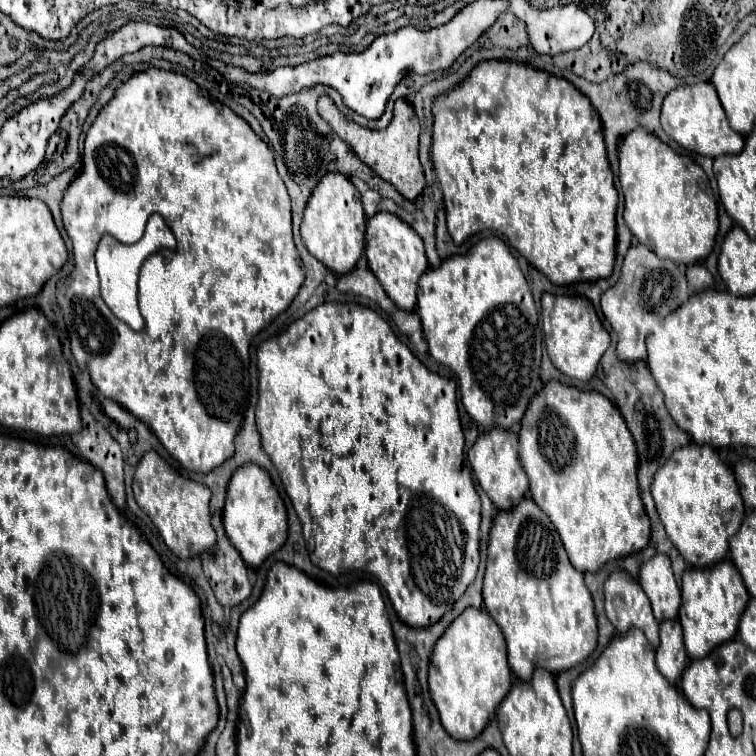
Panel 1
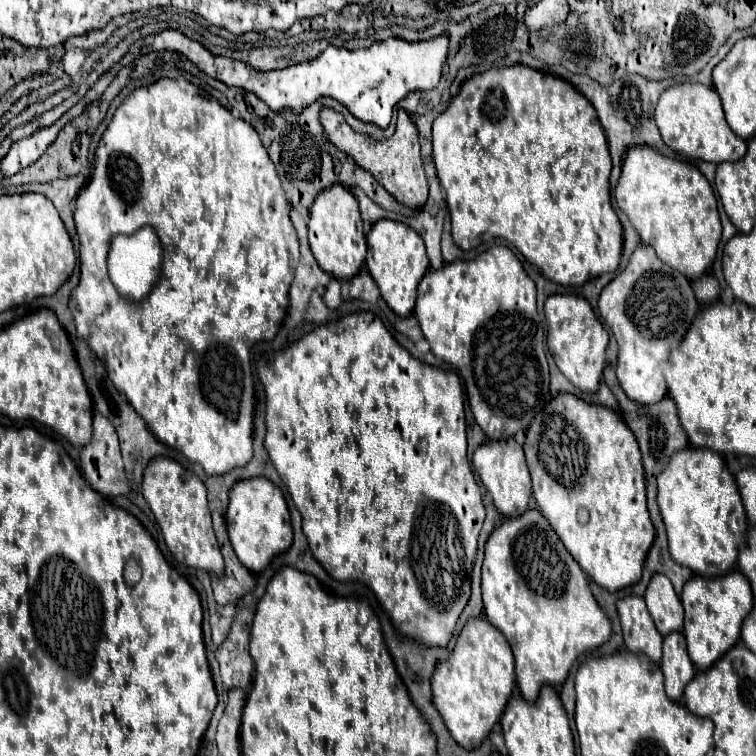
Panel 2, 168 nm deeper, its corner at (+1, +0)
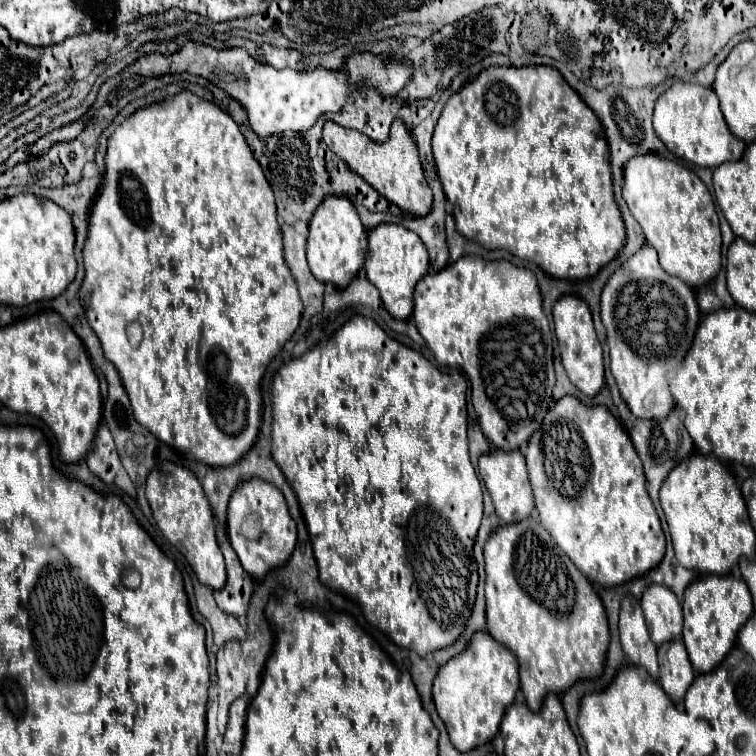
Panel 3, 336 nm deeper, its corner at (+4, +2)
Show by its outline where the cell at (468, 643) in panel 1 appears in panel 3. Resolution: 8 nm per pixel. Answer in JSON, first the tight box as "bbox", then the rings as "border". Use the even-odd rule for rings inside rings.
{"bbox":[433,630,519,752],"border":[[[485,630],[475,632],[471,642],[467,644],[467,648],[463,652],[459,652],[457,656],[453,656],[445,666],[439,668],[435,682],[433,682],[433,700],[435,700],[441,720],[447,726],[453,746],[461,752],[469,752],[479,746],[479,736],[481,736],[481,746],[485,742],[489,742],[497,734],[501,716],[503,716],[505,708],[509,704],[513,704],[517,690],[519,690],[519,666],[517,666],[517,658],[513,656],[513,652],[507,646],[503,646],[501,642],[497,642],[489,632],[485,632]]]}

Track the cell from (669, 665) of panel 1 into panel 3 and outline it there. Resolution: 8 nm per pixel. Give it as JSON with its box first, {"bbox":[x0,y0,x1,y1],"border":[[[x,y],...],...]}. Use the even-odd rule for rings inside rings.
{"bbox":[659,638,695,704],"border":[[[681,638],[669,640],[659,646],[659,684],[667,692],[673,704],[679,704],[689,684],[695,678],[695,670],[689,662],[685,644]]]}

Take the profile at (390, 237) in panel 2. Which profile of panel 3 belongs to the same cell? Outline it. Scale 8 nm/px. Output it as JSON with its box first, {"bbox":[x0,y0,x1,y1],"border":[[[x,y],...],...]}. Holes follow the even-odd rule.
{"bbox":[365,224,429,320],"border":[[[379,224],[369,232],[369,250],[365,256],[367,278],[379,290],[383,306],[397,320],[407,320],[413,310],[413,288],[421,276],[429,270],[429,256],[425,246],[413,232],[399,224]]]}

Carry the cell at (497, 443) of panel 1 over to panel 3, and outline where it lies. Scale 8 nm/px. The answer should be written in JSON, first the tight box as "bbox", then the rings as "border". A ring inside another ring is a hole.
{"bbox":[479,450,533,522],"border":[[[491,450],[487,454],[479,456],[479,474],[485,480],[487,492],[491,494],[493,506],[497,516],[503,522],[517,522],[529,518],[533,510],[533,494],[531,494],[531,484],[527,480],[527,468],[525,468],[525,458],[521,450]]]}

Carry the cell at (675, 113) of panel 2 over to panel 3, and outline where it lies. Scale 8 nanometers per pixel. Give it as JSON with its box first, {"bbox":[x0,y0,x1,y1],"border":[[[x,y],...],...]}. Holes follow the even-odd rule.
{"bbox":[653,82,745,168],"border":[[[675,82],[671,88],[667,88],[655,104],[653,128],[659,140],[673,154],[697,166],[717,168],[727,160],[739,160],[745,150],[745,142],[733,138],[733,134],[729,132],[723,120],[717,94],[711,88],[705,88],[701,84]]]}

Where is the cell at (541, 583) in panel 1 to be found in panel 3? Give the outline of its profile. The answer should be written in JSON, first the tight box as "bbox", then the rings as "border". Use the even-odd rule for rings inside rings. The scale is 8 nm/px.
{"bbox":[485,518,609,712],"border":[[[533,518],[499,526],[485,542],[485,598],[487,598],[487,632],[501,644],[509,646],[519,660],[521,690],[527,706],[537,712],[547,694],[565,692],[579,678],[593,678],[601,672],[609,626],[601,598],[589,580],[577,570],[571,558],[553,542],[553,538]]]}

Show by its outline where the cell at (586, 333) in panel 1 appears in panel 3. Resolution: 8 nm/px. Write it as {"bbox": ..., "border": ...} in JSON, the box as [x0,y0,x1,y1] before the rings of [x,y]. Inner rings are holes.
{"bbox":[553,296,603,396],"border":[[[561,296],[555,306],[553,306],[553,330],[557,336],[557,344],[559,344],[559,352],[561,352],[561,360],[565,366],[565,372],[569,376],[569,380],[587,396],[595,396],[603,384],[603,350],[601,344],[597,340],[595,328],[593,328],[593,320],[591,320],[591,312],[589,306],[585,304],[585,300],[581,300],[579,296]]]}

